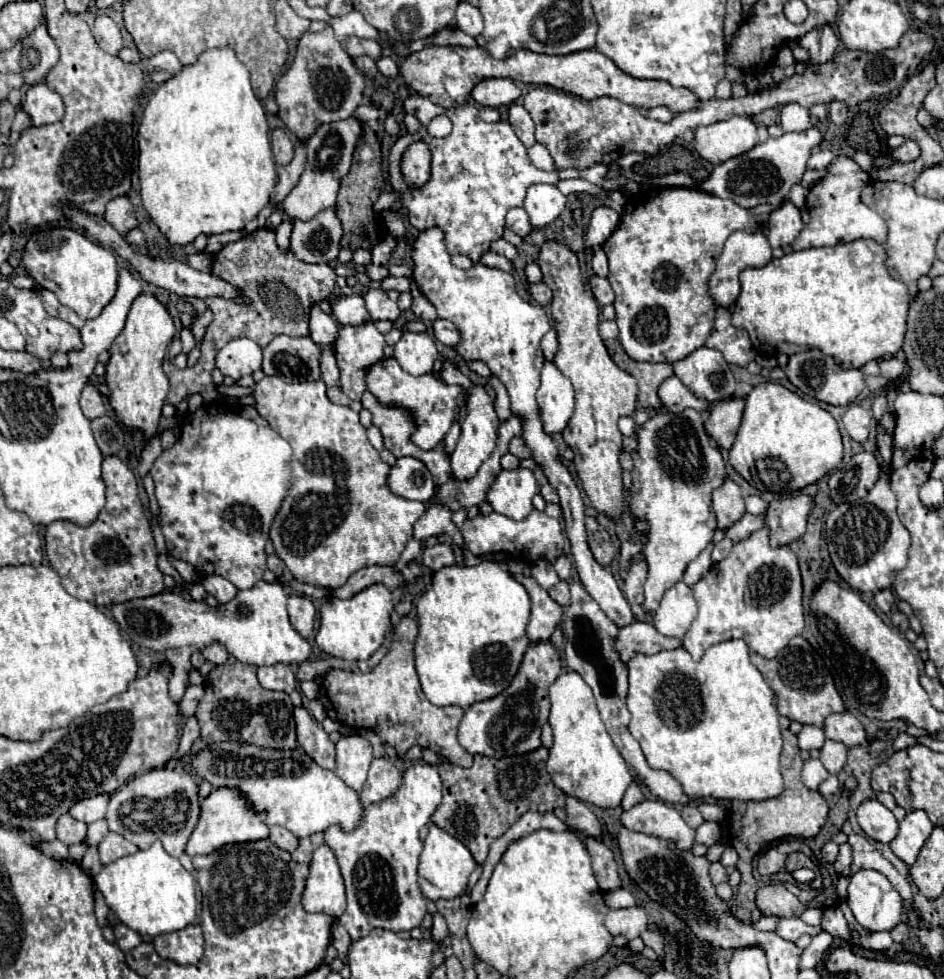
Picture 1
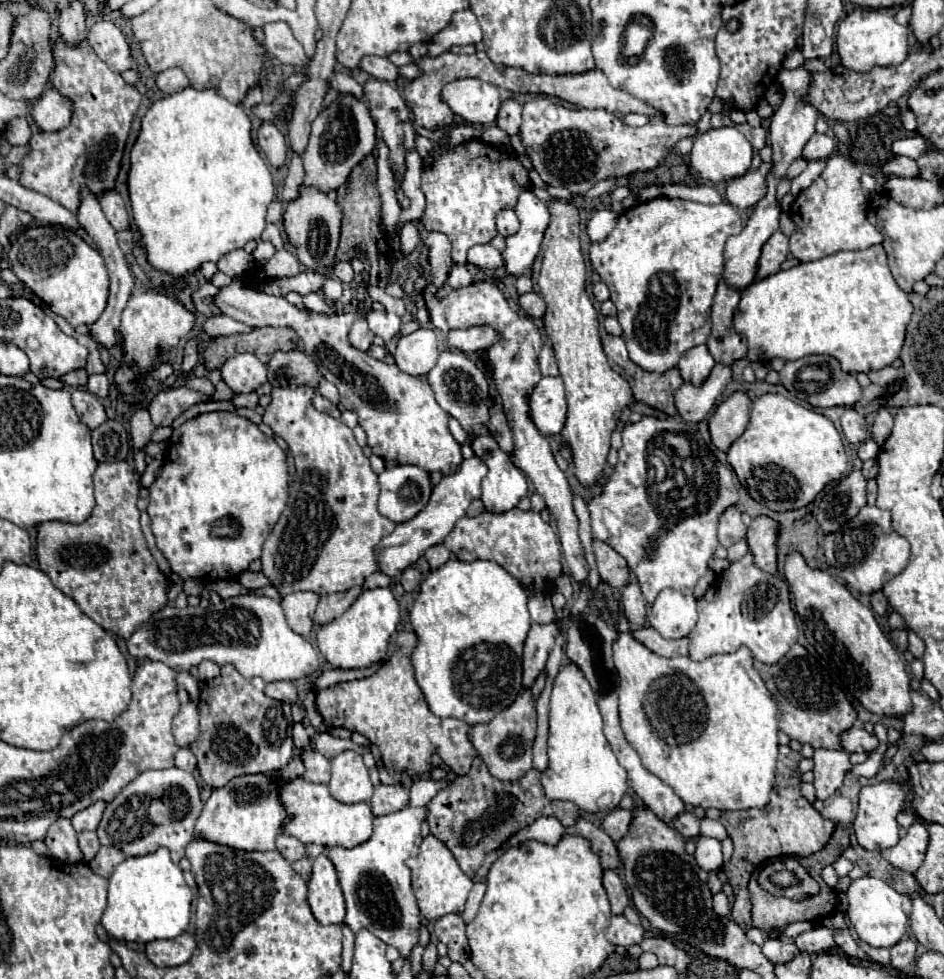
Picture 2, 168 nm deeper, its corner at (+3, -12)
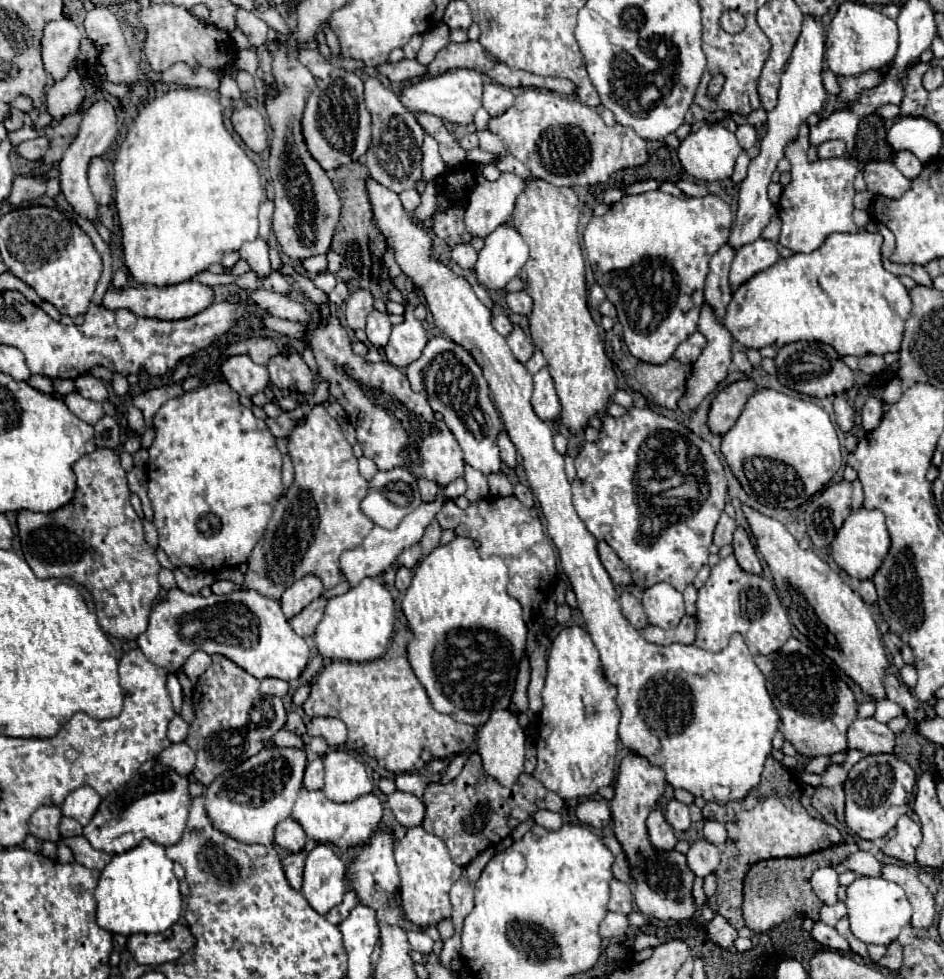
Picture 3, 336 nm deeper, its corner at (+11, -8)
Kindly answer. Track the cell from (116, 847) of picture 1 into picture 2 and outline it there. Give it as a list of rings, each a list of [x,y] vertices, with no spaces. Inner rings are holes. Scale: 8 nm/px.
[[[100,847],[100,851],[88,861],[90,869],[102,877],[110,877],[112,871],[116,869],[118,863],[122,863],[126,859],[126,855],[120,849],[114,847]]]

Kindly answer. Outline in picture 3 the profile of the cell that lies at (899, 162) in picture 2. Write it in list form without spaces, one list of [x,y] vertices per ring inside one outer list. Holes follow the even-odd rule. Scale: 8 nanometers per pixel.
[[[898,151],[892,163],[894,163],[894,165],[900,169],[900,173],[902,173],[904,177],[908,177],[908,179],[918,177],[918,173],[922,173],[922,167],[924,167],[910,151]]]

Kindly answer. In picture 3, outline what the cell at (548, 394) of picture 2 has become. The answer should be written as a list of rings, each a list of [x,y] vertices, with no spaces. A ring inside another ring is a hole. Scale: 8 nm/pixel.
[[[540,369],[538,373],[534,373],[532,409],[542,421],[556,421],[560,417],[558,395],[548,369]]]

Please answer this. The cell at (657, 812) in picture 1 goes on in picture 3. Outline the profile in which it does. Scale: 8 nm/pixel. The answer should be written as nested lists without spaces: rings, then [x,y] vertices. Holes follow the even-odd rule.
[[[588,799],[578,805],[576,817],[580,823],[586,823],[594,829],[602,829],[610,825],[610,807],[602,799]]]

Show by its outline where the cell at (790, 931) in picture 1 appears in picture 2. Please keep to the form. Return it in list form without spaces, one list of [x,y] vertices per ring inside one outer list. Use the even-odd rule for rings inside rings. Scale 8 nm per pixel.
[[[818,925],[816,929],[804,931],[802,935],[798,935],[796,947],[798,947],[800,951],[806,951],[806,953],[822,953],[822,951],[834,949],[834,947],[836,947],[834,931]]]

